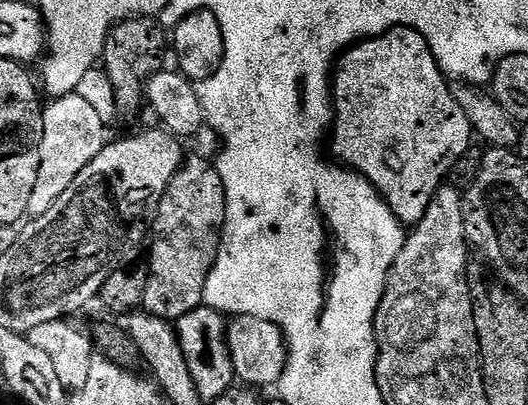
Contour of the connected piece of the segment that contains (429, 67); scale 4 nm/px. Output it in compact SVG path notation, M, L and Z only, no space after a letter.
M397 27L380 37L358 42L334 66L330 156L338 164L360 173L383 196L383 202L403 226L413 227L425 219L433 195L450 178L447 176L451 168L466 155L471 141L469 119L465 119L465 111L461 111L448 78L439 70L429 43L417 31Z

